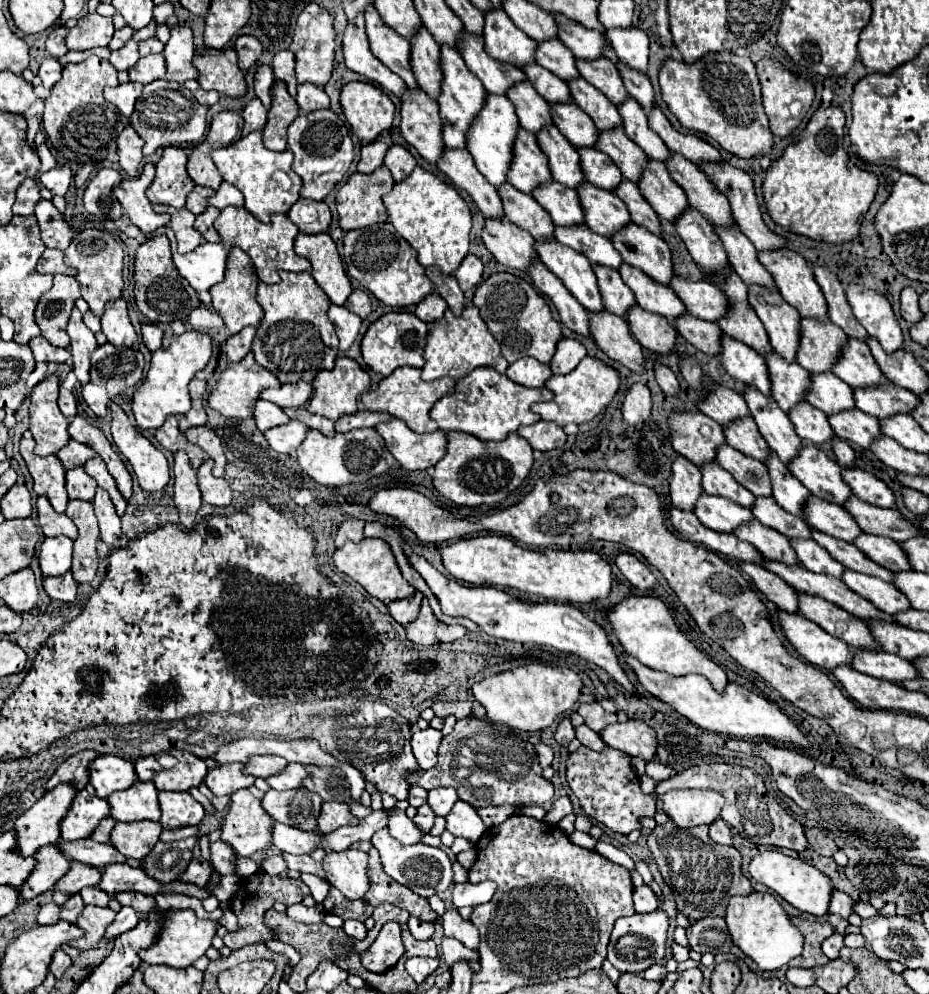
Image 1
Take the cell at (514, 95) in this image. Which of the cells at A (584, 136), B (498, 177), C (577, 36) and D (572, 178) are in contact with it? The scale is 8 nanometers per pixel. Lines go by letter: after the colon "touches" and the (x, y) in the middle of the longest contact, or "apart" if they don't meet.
A: touches (550, 114)
B: touches (513, 109)
C: apart
D: touches (542, 126)

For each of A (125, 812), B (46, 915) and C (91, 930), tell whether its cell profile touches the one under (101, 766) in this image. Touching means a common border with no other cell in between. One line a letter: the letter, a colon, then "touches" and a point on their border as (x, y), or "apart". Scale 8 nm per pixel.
A: touches (122, 789)
B: apart
C: apart

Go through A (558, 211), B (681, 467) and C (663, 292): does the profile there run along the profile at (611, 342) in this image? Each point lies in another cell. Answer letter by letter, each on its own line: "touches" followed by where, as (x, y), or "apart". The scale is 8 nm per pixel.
A: apart
B: apart
C: apart

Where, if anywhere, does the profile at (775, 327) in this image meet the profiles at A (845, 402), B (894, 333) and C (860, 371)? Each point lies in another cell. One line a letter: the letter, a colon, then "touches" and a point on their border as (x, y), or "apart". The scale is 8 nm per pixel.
A: apart
B: apart
C: apart

